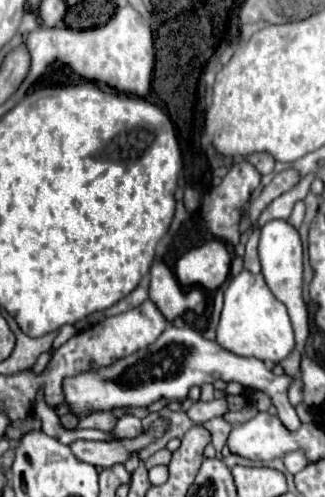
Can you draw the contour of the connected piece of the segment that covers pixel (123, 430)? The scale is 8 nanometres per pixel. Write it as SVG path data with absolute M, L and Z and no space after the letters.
M125 415L125 417L117 419L111 435L119 437L119 439L125 439L125 437L135 437L135 435L139 435L141 431L143 431L141 421L139 421L137 417L133 417L133 415Z

